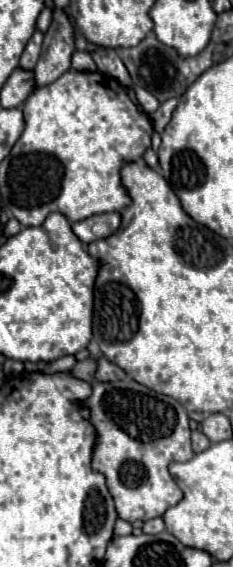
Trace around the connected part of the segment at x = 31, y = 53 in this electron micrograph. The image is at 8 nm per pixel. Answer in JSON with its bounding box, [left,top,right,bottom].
[20,31,44,69]

